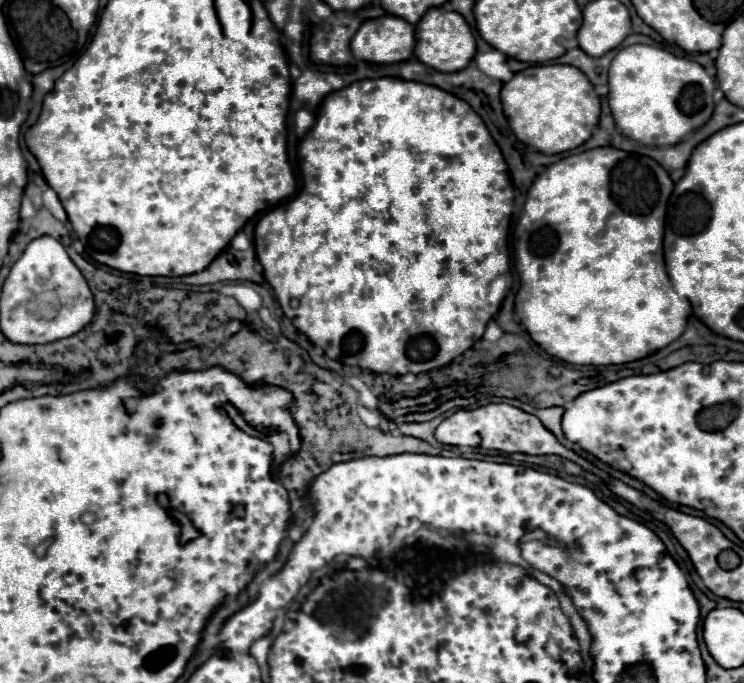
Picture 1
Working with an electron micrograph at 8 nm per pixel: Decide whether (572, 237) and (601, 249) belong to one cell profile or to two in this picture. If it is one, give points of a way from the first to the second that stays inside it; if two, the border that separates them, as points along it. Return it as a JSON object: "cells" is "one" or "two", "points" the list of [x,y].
{"cells":"one","points":[[584,251]]}

